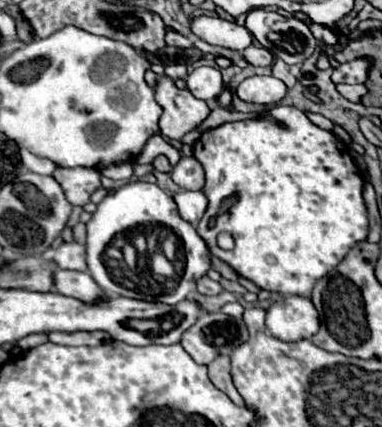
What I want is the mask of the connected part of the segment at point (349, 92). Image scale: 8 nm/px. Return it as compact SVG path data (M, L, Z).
M336 85L336 91L348 101L360 101L360 97L366 93L366 85Z

